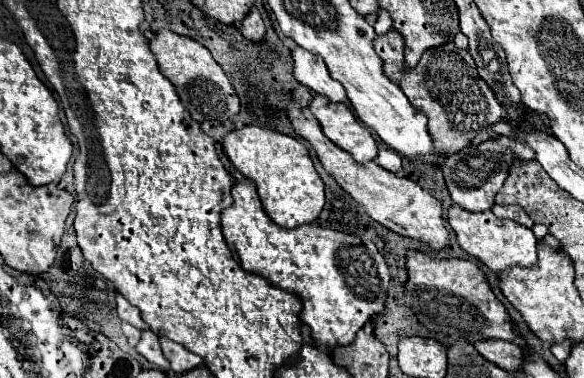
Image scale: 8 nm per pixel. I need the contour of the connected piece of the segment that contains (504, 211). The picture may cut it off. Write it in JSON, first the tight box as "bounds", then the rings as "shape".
{"bounds":[491,204,533,228],"shape":[[[495,204],[495,206],[491,208],[491,212],[493,212],[495,216],[499,216],[499,218],[511,218],[511,220],[515,220],[515,222],[521,224],[521,226],[533,228],[533,220],[525,214],[525,210],[523,210],[521,206],[501,206],[501,204]]]}

